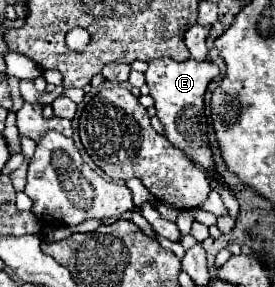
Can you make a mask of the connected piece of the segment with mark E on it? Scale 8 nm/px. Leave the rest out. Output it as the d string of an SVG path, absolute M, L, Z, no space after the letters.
M157 58L149 62L149 70L145 72L147 86L151 90L151 98L155 100L157 118L163 124L163 134L169 140L169 144L185 154L191 162L203 168L203 172L211 178L215 178L221 186L229 188L225 180L215 170L209 138L205 138L205 90L213 78L219 76L219 68L213 62L197 62L193 58L185 62L175 62L171 58Z

